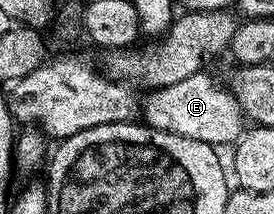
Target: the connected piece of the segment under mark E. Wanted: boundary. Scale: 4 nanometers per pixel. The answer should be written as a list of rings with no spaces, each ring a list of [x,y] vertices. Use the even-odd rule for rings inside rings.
[[[202,71],[183,79],[183,83],[171,83],[162,89],[152,90],[149,98],[143,101],[144,124],[151,129],[162,129],[165,133],[174,133],[214,147],[232,146],[243,132],[241,105],[228,88],[220,89],[207,74]]]

